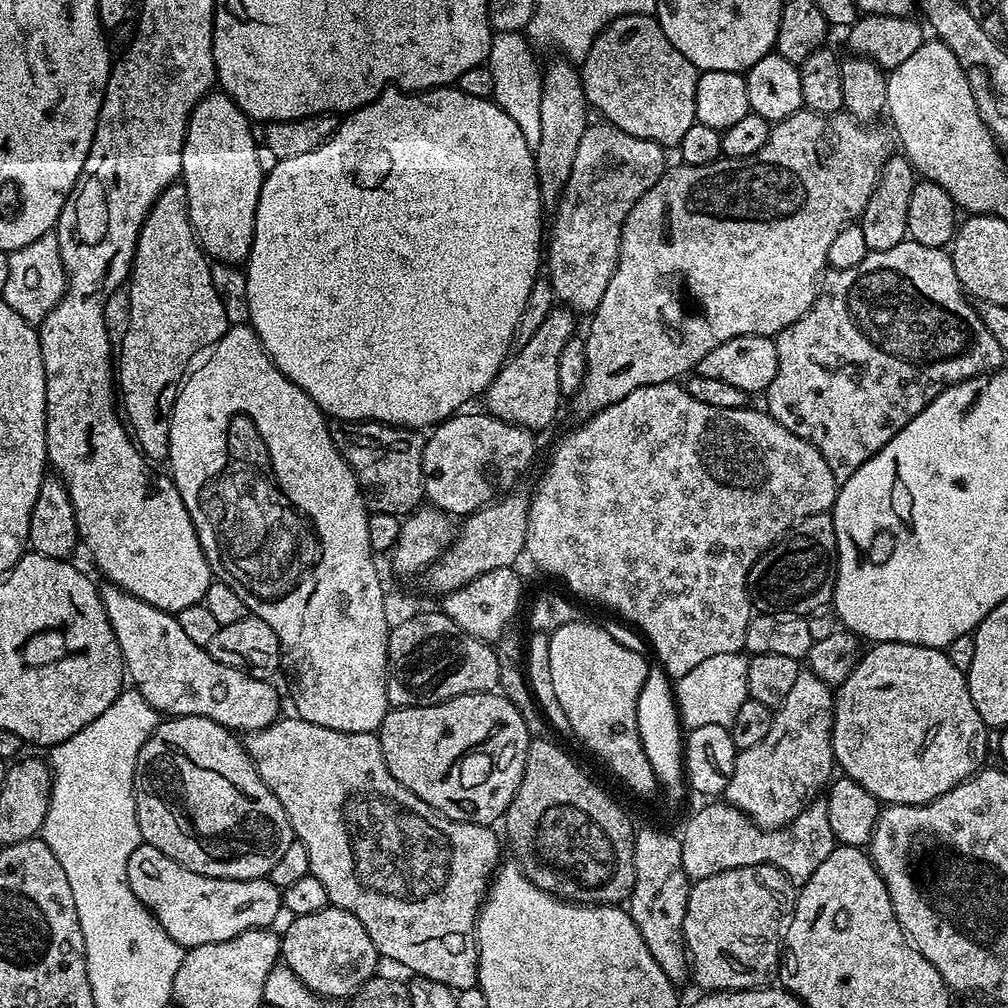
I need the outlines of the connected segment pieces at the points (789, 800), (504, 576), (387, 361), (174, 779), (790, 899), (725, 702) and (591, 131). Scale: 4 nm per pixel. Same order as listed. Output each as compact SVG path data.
M801 670L794 687L773 711L770 734L766 734L758 746L737 751L734 774L722 796L727 803L746 813L757 828L779 830L788 827L833 779L833 703L834 692L830 685L813 672Z
M515 567L499 568L493 572L483 572L478 578L470 580L466 586L454 588L443 597L444 605L442 611L449 616L463 632L470 634L474 638L485 642L495 642L500 639L500 635L509 627L508 624L516 616L516 611L520 608L520 580L516 577Z
M445 86L443 88L429 88L427 92L409 92L407 90L389 90L384 92L378 100L371 104L363 104L355 112L347 113L337 123L336 133L325 144L318 146L318 150L310 150L310 154L298 154L298 158L286 158L276 160L273 168L267 169L262 190L258 194L258 210L254 218L254 238L252 249L246 261L246 298L248 299L248 318L250 327L256 331L256 337L264 348L264 353L303 390L318 407L324 411L324 415L337 420L367 420L377 424L391 424L394 428L411 428L413 430L428 430L433 426L449 420L457 415L472 399L483 397L487 392L490 382L500 373L501 366L509 359L513 351L512 339L514 338L514 326L518 326L518 317L522 314L522 306L526 306L526 298L530 298L530 290L538 279L539 270L542 268L542 245L546 240L546 220L540 217L542 201L538 190L538 178L534 166L534 149L526 142L518 123L514 122L496 104L492 98L474 98L466 94L458 86Z
M174 716L157 724L136 759L134 786L141 841L206 878L265 879L294 839L282 802L262 782L241 737L205 716Z
M769 864L738 866L695 881L688 890L686 916L682 922L691 983L696 983L705 993L765 987L777 971L782 955L782 933L795 907L796 892L792 881L785 872Z
M743 651L734 654L714 654L706 662L698 662L694 670L682 674L675 681L676 711L680 713L680 722L685 729L698 726L722 726L728 728L748 698L746 670L748 656Z
M607 122L593 123L582 134L582 142L578 142L578 154L574 158L574 170L570 170L570 182L566 182L566 190L560 195L560 203L555 205L556 221L551 221L550 235L546 240L546 279L552 286L553 297L563 307L571 310L573 313L591 314L596 311L598 302L602 302L602 294L606 294L606 286L610 286L610 278L614 278L614 270L616 263L620 261L620 239L622 238L622 226L626 222L626 214L630 214L630 210L634 210L634 202L638 202L638 198L642 198L642 194L646 194L646 190L650 190L650 186L654 186L654 182L658 182L658 178L666 170L664 164L665 149L661 145L643 140L642 138L634 138L630 134L626 134L622 130L618 130L614 125Z

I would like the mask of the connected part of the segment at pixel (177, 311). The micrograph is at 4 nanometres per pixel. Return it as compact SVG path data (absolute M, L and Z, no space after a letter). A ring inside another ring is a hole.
M182 182L166 186L166 190L162 190L162 194L146 214L138 234L136 253L126 287L129 292L130 322L125 337L118 343L118 400L122 405L127 427L134 433L137 448L149 461L164 462L168 459L170 446L167 425L168 406L172 401L170 386L174 386L185 357L193 348L208 340L219 341L230 327L226 310L222 310L222 302L214 291L212 264L192 229L186 186Z

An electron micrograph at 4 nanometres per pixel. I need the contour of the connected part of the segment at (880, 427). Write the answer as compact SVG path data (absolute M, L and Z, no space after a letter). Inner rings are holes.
M906 238L902 242L898 242L898 246L890 246L890 250L869 252L866 258L862 258L862 262L858 262L858 266L825 271L822 276L823 284L824 289L821 292L819 289L818 295L812 301L811 308L798 316L794 323L783 325L780 331L775 333L778 370L774 374L774 382L770 382L770 386L766 390L766 397L768 396L766 411L779 424L786 426L786 430L790 430L790 434L815 446L818 454L822 454L822 458L826 458L826 466L830 466L830 474L834 474L834 478L838 482L848 480L850 474L854 474L854 470L858 470L858 466L862 466L862 462L866 462L871 456L878 454L878 450L882 450L882 446L886 446L886 442L890 442L890 438L894 438L894 434L898 434L898 430L902 430L902 426L906 426L906 422L914 419L931 400L938 398L938 394L942 394L942 390L949 384L957 384L968 380L971 376L982 376L1005 367L1006 353L1002 350L1002 346L998 346L994 334L990 334L990 330L986 330L982 318L975 310L973 301L960 287L958 274L954 274L954 262L951 255L943 248L922 246L918 242Z

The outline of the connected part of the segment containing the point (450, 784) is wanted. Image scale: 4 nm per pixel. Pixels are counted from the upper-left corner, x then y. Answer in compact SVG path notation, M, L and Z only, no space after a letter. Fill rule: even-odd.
M499 691L462 694L434 706L392 708L380 724L378 735L382 758L386 758L390 774L398 778L406 790L422 798L422 802L446 818L489 826L495 825L508 811L522 782L530 743L528 723L515 704L511 704Z

